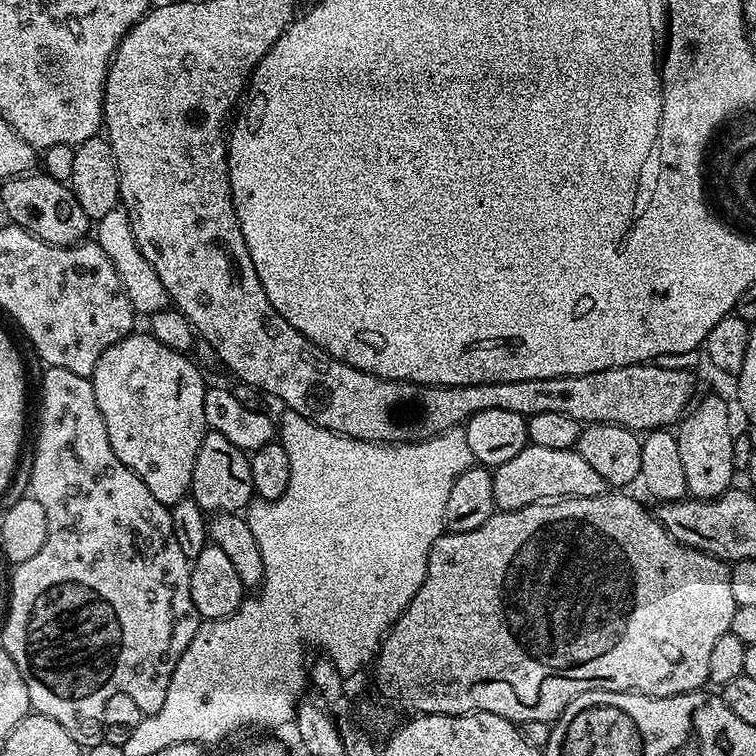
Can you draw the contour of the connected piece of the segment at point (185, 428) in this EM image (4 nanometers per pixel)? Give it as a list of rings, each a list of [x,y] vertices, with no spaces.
[[[136,330],[102,353],[90,377],[114,454],[146,482],[146,490],[158,502],[169,506],[189,495],[194,458],[198,458],[198,446],[209,431],[202,410],[206,381],[188,358],[147,331]]]

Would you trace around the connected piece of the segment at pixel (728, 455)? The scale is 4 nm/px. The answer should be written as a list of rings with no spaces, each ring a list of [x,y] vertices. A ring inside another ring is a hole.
[[[708,396],[705,400],[699,400],[679,421],[674,435],[678,442],[678,454],[682,458],[682,470],[686,474],[688,496],[694,500],[714,500],[733,487],[735,480],[732,479],[738,475],[734,458],[736,442],[732,420],[728,417],[727,402],[720,396]]]

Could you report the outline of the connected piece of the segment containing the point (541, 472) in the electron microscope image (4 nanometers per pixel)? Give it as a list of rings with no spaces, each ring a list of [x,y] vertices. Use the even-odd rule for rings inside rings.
[[[533,444],[514,454],[510,462],[495,465],[492,481],[494,505],[502,512],[513,512],[531,504],[563,500],[569,496],[582,498],[603,496],[610,488],[610,485],[586,463],[586,458],[582,458],[582,454],[578,454],[575,448],[549,450],[546,446]]]

